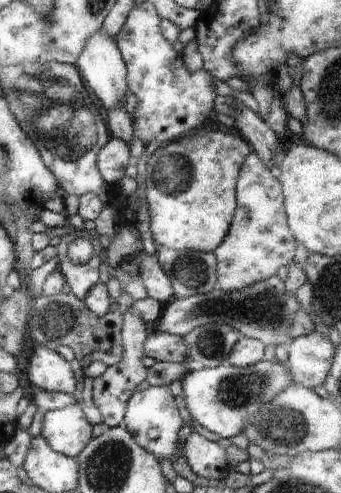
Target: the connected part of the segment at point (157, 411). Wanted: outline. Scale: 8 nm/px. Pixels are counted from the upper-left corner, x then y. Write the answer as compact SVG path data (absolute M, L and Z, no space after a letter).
M151 383L145 390L135 391L126 404L123 425L128 429L143 448L149 449L161 460L171 460L180 451L184 437L181 435L182 419L175 404L175 397L169 387L163 384Z

